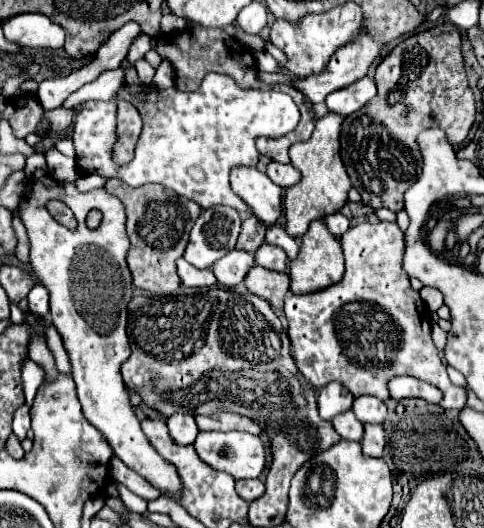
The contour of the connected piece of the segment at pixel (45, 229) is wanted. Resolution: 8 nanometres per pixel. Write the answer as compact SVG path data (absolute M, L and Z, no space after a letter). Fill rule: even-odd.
M60 180L60 192L46 192L46 186L38 190L36 184L26 182L24 194L18 204L18 214L28 230L28 240L30 240L30 266L36 274L36 278L46 286L50 292L50 312L52 312L52 324L58 328L64 348L70 356L72 364L72 378L76 382L78 390L78 400L82 404L82 412L86 420L110 442L110 448L114 450L114 456L118 456L128 468L132 468L136 474L140 474L144 480L148 480L154 488L158 488L166 498L180 502L182 500L182 482L180 476L176 474L176 468L170 462L164 462L152 450L148 438L144 436L140 422L134 414L134 408L130 406L130 394L122 382L120 376L120 364L130 356L130 342L128 342L128 302L134 296L134 286L132 286L132 274L128 270L126 254L130 250L130 238L126 234L126 210L124 204L114 196L108 194L104 188L94 188L90 192L80 192L74 182ZM58 198L64 204L70 206L70 210L76 214L78 220L78 230L72 232L66 226L62 226L48 210L46 202ZM98 208L102 212L102 222L98 228L88 228L86 226L86 214Z

